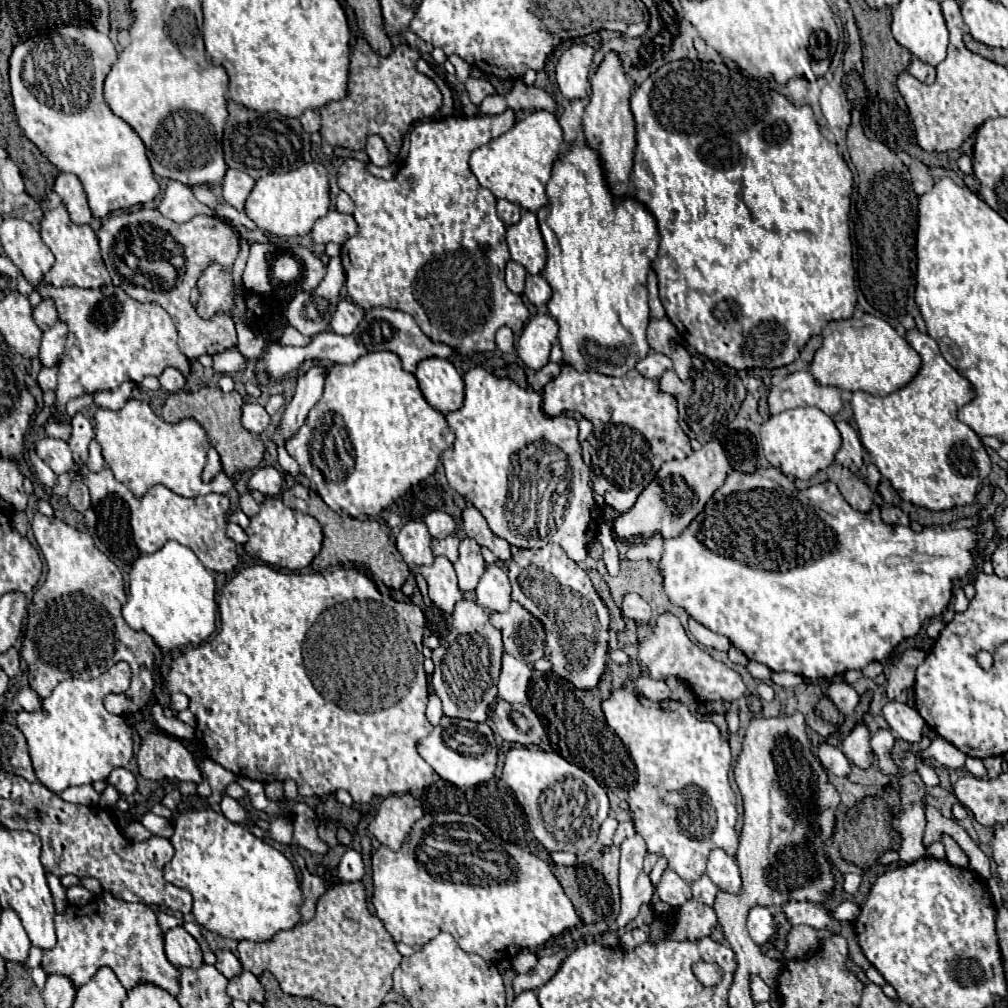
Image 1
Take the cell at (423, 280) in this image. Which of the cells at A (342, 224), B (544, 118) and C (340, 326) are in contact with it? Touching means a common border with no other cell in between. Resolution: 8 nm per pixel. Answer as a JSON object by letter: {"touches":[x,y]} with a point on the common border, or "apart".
{"A":{"touches":[355,232]},"B":{"touches":[478,147]},"C":{"touches":[354,303]}}

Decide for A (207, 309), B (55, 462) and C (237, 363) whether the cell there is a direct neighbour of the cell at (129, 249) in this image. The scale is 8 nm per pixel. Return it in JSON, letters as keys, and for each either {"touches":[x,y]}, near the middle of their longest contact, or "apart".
{"A":{"touches":[210,265]},"B":"apart","C":{"touches":[224,351]}}

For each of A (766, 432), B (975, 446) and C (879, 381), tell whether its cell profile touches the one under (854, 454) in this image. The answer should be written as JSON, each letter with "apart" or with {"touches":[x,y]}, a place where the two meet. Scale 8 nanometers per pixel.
{"A":{"touches":[840,437]},"B":{"touches":[860,440]},"C":"apart"}

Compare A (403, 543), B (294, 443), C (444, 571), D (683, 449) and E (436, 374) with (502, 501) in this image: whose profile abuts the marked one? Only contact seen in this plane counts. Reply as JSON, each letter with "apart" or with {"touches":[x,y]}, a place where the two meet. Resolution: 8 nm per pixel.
{"A":"apart","B":{"touches":[454,438]},"C":"apart","D":{"touches":[545,412]},"E":{"touches":[463,397]}}

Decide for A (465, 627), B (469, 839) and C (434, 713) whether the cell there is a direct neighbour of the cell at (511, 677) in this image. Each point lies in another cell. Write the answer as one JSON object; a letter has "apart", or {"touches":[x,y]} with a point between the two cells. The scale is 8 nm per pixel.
{"A":{"touches":[499,675]},"B":"apart","C":"apart"}

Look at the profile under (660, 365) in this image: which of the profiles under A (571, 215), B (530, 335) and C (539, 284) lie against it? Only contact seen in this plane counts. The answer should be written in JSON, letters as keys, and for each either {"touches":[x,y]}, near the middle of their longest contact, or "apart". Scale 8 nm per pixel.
{"A":{"touches":[641,359]},"B":"apart","C":"apart"}

